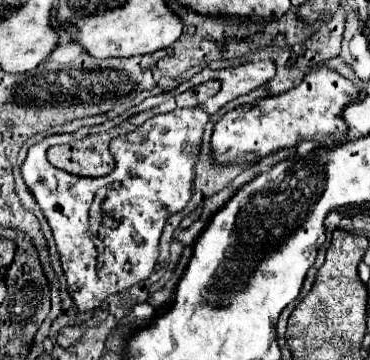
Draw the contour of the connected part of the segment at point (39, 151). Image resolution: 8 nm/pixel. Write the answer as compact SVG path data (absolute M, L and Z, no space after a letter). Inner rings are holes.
M271 60L247 62L237 68L217 70L221 90L203 106L197 108L175 108L173 112L153 116L137 130L117 136L111 140L111 152L115 156L115 172L107 178L77 178L69 172L57 170L47 160L47 148L53 144L69 142L69 134L53 134L29 148L25 162L21 164L21 176L47 218L57 252L61 256L63 274L67 278L67 290L71 294L73 306L79 312L89 312L99 308L107 296L131 288L151 276L159 254L159 236L167 218L185 208L191 198L193 166L199 156L201 132L211 114L221 110L227 102L243 96L275 76L275 64ZM105 188L109 198L105 200L101 212L119 222L119 238L107 234L101 238L91 226L89 210L95 200L97 190ZM119 242L119 250L111 248Z

